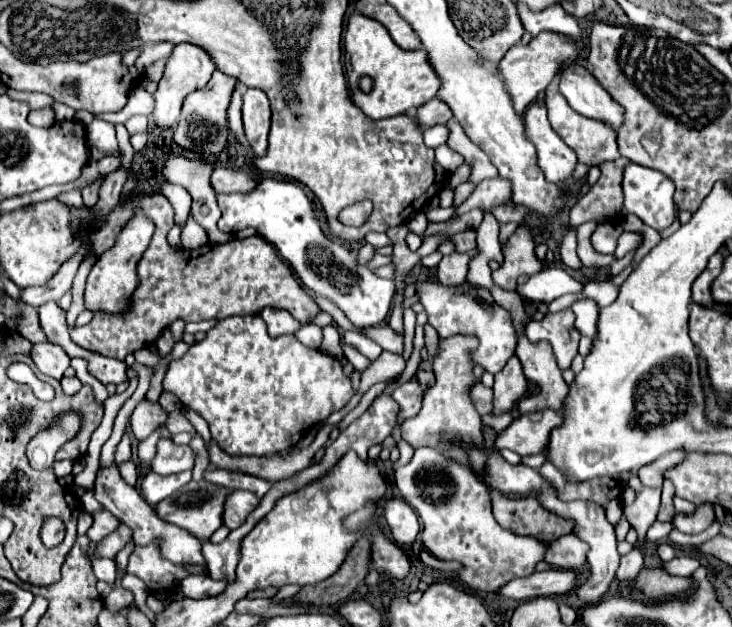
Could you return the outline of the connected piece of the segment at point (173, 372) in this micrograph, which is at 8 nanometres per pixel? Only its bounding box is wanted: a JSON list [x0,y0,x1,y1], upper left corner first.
[162,315,352,457]

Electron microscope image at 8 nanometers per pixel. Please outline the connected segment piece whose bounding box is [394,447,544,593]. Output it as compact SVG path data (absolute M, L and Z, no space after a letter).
M416 449L414 457L408 465L398 467L394 473L396 487L400 489L404 501L418 513L422 519L422 545L428 553L442 561L460 561L464 569L460 571L460 579L468 583L476 591L484 593L494 593L502 585L506 585L514 577L526 577L534 571L534 565L542 561L544 557L544 543L536 541L530 535L516 535L508 529L504 529L492 515L492 499L490 491L476 481L476 477L460 463L444 459L438 451L434 449Z

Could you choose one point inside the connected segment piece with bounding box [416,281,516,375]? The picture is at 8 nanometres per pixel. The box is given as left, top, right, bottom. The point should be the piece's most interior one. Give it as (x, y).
(466, 309)

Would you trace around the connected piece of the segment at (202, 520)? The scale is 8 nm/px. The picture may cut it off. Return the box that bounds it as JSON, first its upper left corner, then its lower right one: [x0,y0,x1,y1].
[156,481,228,541]

